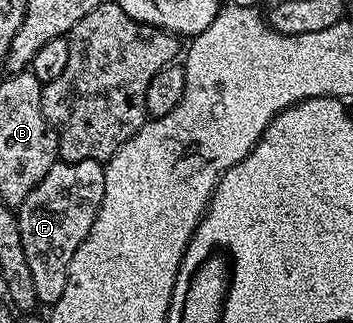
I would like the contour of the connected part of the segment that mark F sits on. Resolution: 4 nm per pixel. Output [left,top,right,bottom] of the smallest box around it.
[19,160,106,307]

